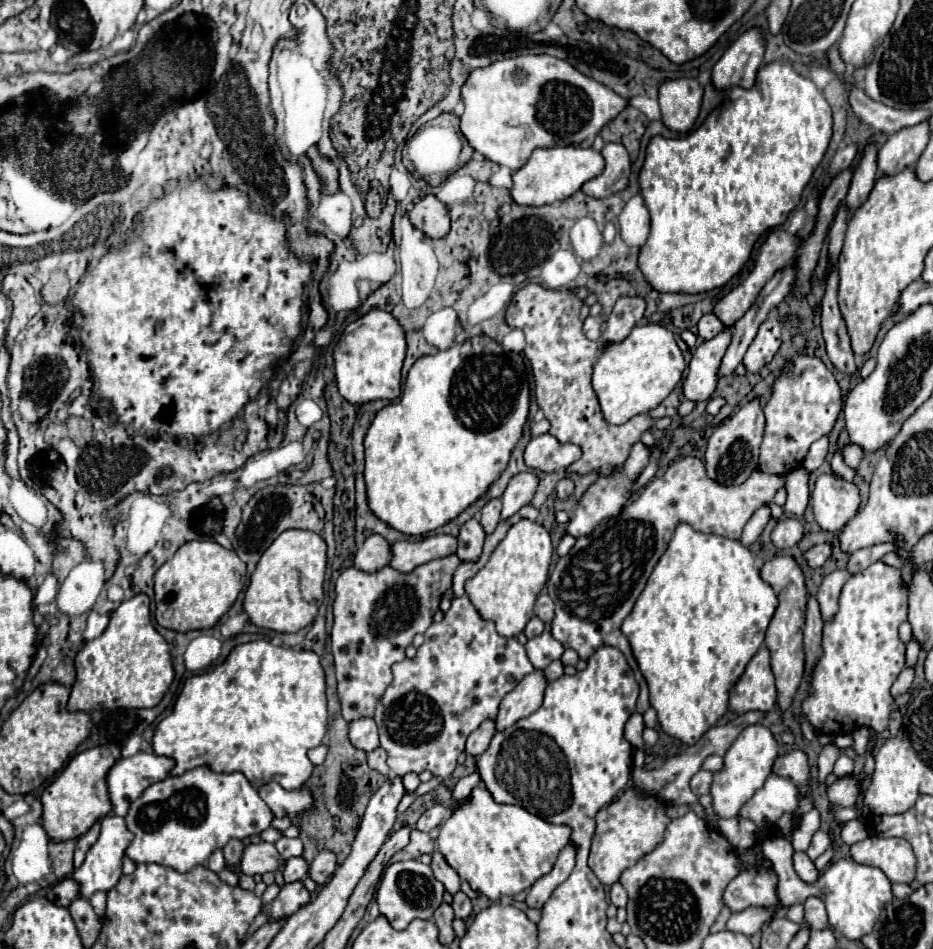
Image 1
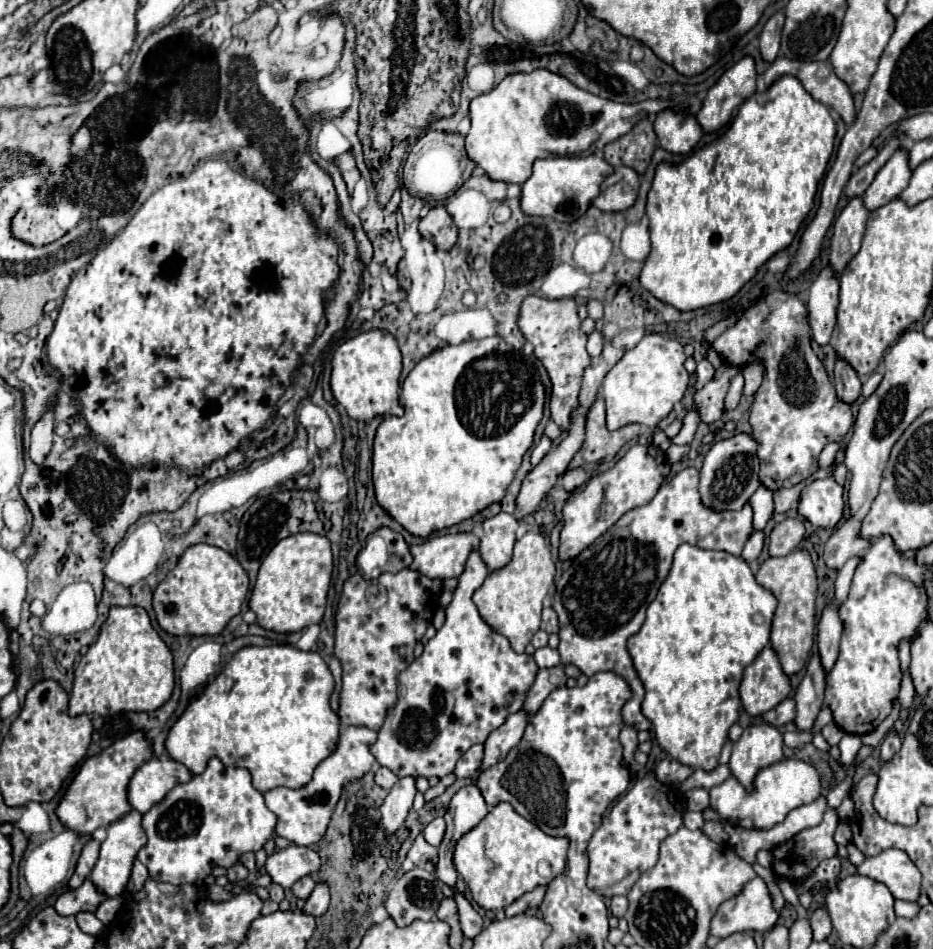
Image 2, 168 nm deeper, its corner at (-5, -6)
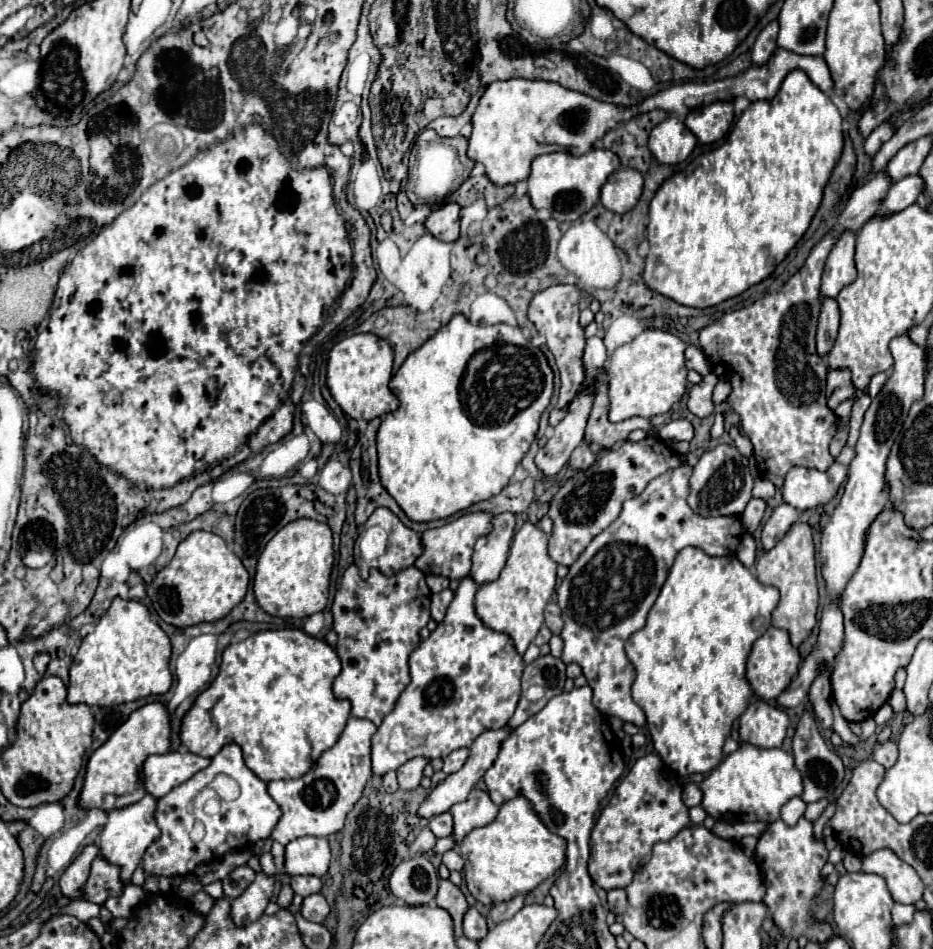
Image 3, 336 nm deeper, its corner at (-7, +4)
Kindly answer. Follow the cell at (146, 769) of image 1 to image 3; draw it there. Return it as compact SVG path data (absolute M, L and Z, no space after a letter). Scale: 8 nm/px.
M188 750L166 752L162 756L148 756L142 766L144 788L150 796L160 798L168 794L174 786L186 782L198 770L210 764L208 758L196 756Z

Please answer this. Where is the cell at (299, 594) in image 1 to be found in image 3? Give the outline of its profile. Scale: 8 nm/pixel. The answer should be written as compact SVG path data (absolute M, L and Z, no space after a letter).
M300 518L286 524L264 548L254 576L254 596L260 608L270 616L306 618L322 612L328 602L328 586L334 564L332 530L328 524Z

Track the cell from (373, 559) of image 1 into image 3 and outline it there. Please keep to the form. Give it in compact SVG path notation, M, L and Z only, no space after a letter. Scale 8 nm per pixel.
M376 508L376 512L368 518L366 526L382 526L388 532L388 552L372 558L370 562L364 562L360 556L360 575L364 580L368 578L372 567L379 568L386 576L392 576L412 566L416 556L420 556L420 536L414 530L406 528L388 508Z

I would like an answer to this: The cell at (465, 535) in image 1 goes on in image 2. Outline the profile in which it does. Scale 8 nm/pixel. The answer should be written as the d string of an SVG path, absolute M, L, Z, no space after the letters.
M472 552L462 576L458 578L458 586L454 590L454 598L446 608L446 620L442 628L436 632L432 640L424 646L420 658L416 658L404 672L398 676L398 704L388 712L378 740L370 748L376 762L380 766L390 768L398 778L404 776L448 776L454 770L458 758L474 744L482 744L492 730L502 726L506 718L518 712L524 704L526 692L534 682L538 666L532 656L518 654L510 648L506 636L494 632L478 614L476 604L472 602L472 594L484 584L488 576L488 568L482 562L478 552Z

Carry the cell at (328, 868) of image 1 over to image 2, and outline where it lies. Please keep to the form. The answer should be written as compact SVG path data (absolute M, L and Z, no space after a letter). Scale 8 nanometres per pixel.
M318 884L314 888L314 892L310 894L310 898L306 900L306 904L304 904L302 910L306 910L306 914L318 918L318 916L322 916L328 910L328 902L330 902L328 886L326 884Z

